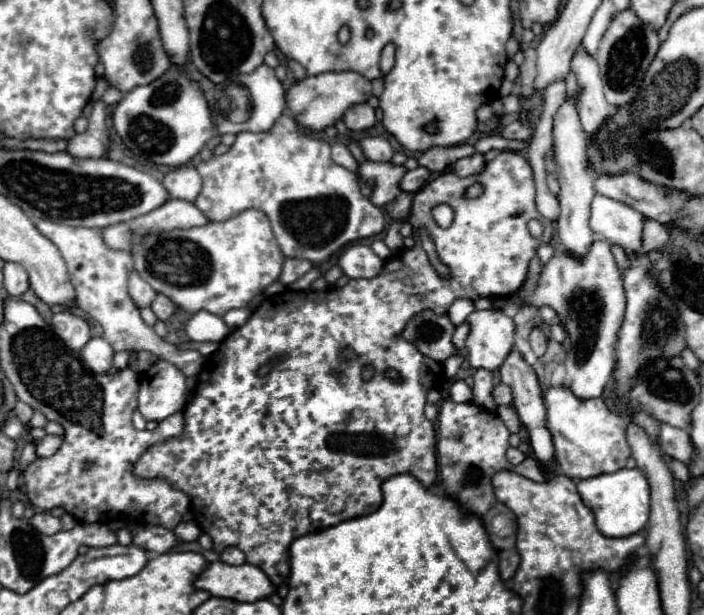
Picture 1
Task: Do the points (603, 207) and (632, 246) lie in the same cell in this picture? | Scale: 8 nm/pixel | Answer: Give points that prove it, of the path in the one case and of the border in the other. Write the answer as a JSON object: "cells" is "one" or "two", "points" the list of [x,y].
{"cells":"one","points":[[620,237]]}

